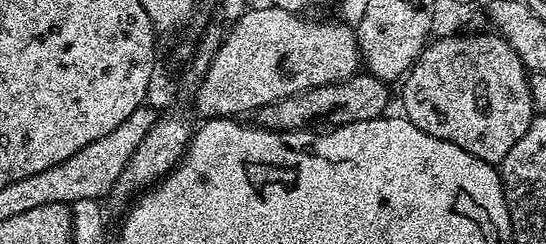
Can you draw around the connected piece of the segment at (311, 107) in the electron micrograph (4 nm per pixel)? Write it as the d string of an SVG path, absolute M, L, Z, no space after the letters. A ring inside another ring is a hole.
M356 73L340 83L317 85L313 89L305 89L301 93L293 93L293 97L285 97L257 112L257 123L268 131L302 131L304 129L330 129L353 125L357 121L378 119L391 103L391 91L384 80L375 75Z

